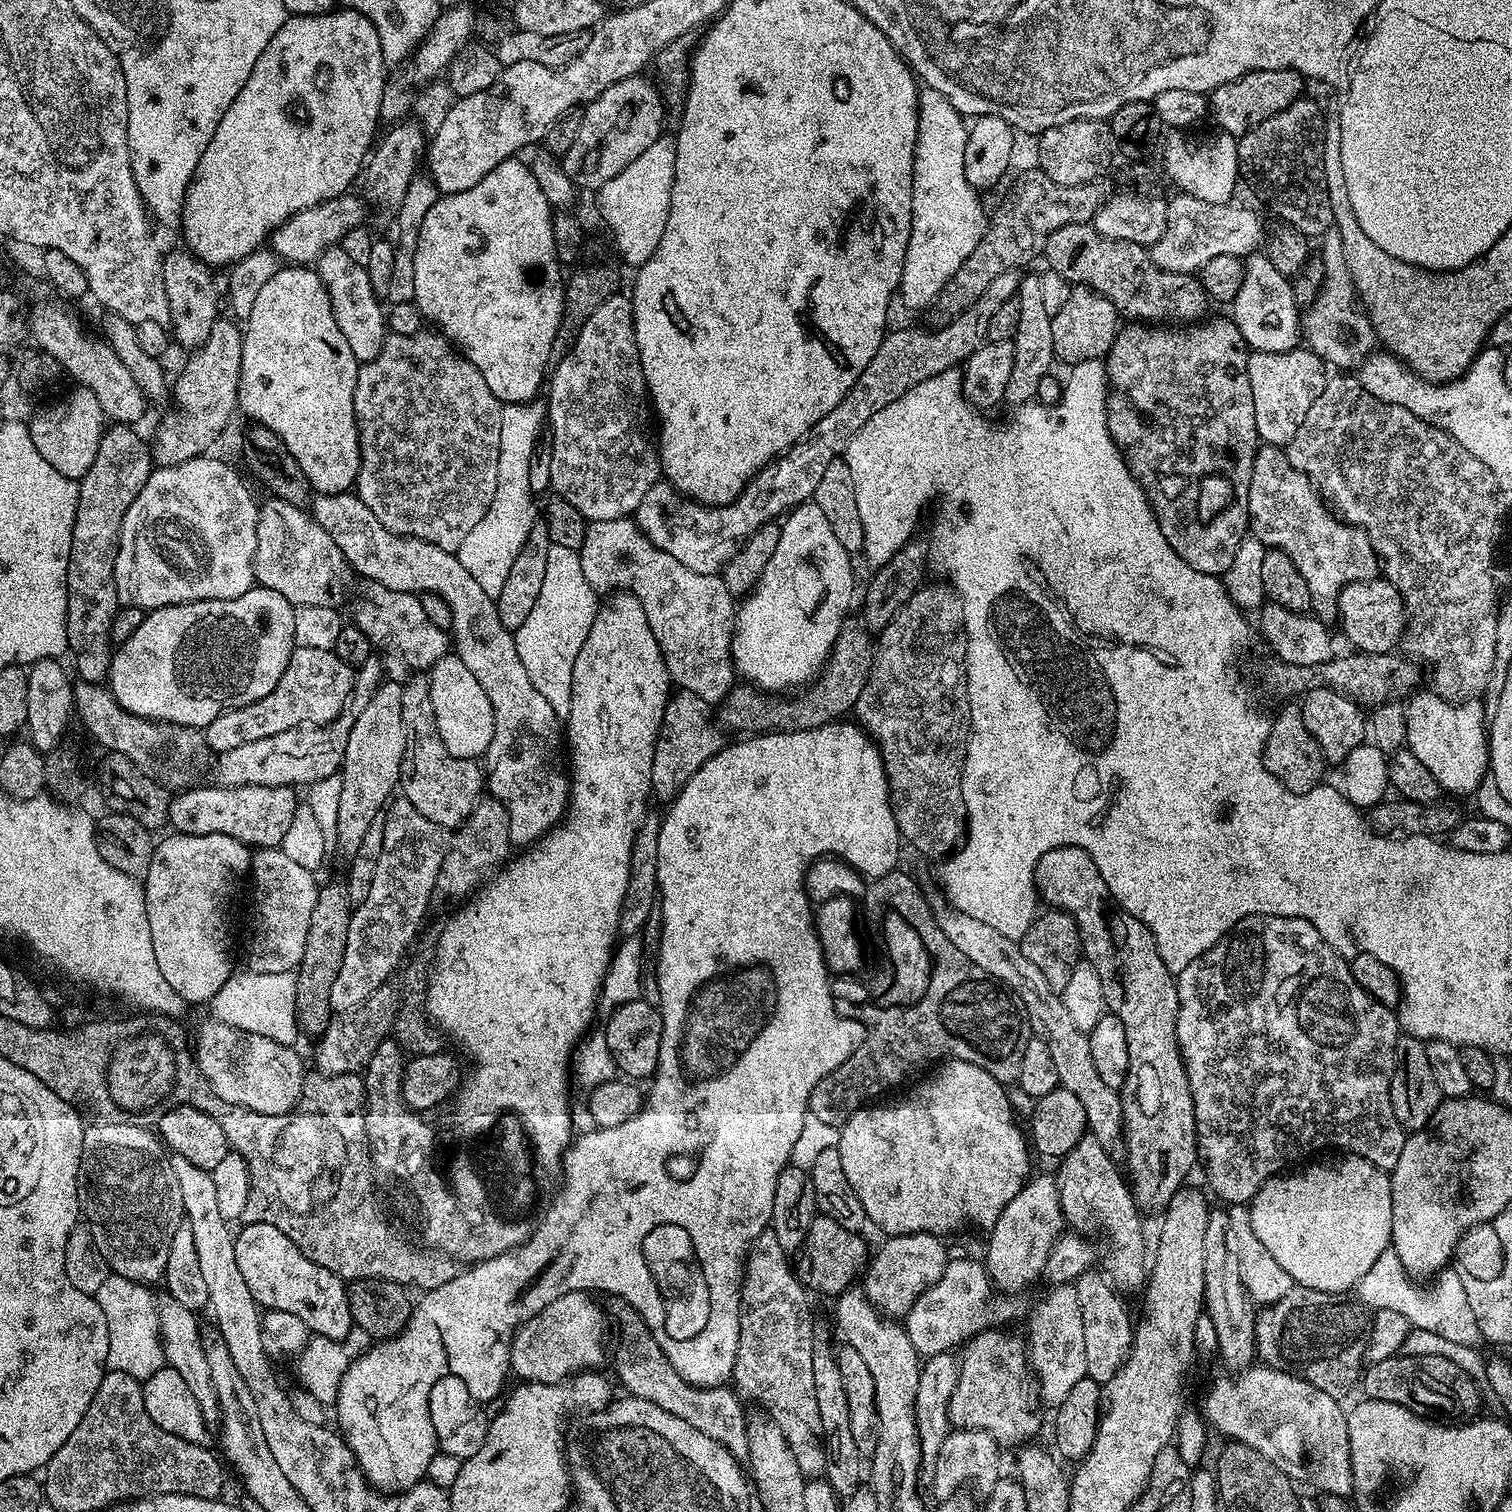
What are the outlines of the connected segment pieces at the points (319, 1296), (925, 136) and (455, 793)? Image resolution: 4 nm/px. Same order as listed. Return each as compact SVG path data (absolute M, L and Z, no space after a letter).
M246 1224L234 1236L234 1258L238 1258L238 1271L246 1281L250 1294L254 1294L257 1305L264 1310L286 1310L286 1314L298 1314L308 1323L309 1333L325 1336L331 1340L344 1340L354 1327L352 1311L348 1305L348 1290L345 1281L335 1276L330 1270L310 1262L278 1226L269 1224Z
M924 86L919 89L919 93L917 155L912 175L912 237L906 250L908 268L904 271L902 281L902 291L908 295L908 300L920 300L920 288L944 289L952 277L952 268L959 270L962 262L974 254L974 246L978 246L984 237L989 221L976 197L979 196L977 189L966 178L966 138L969 125L962 122L960 112L954 110L948 99L938 94L938 90Z
M417 674L403 681L403 686L402 726L406 729L406 750L400 767L399 791L403 799L411 802L423 816L430 818L430 822L445 830L455 830L482 799L486 788L485 773L477 761L454 758L454 754L446 750L446 742L442 742L438 734L434 718L428 676Z

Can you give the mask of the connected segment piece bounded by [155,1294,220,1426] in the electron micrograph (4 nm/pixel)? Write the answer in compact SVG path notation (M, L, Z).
M167 1294L157 1295L155 1301L160 1327L160 1345L164 1348L167 1367L178 1370L178 1374L182 1374L186 1386L190 1386L190 1391L194 1393L198 1410L202 1410L202 1418L206 1423L209 1426L219 1425L218 1394L214 1394L214 1382L210 1382L210 1365L206 1363L204 1339L202 1331L200 1332L200 1324L196 1321L197 1313L182 1306L177 1299Z

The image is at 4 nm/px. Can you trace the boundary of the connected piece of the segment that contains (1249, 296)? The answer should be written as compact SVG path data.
M1267 253L1245 257L1244 276L1238 294L1230 303L1231 319L1248 346L1257 352L1280 353L1299 347L1302 340L1302 316L1294 300L1293 283L1271 265Z

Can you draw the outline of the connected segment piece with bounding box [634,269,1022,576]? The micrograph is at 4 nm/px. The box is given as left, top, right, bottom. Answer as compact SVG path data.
M1015 269L1000 274L990 282L989 289L978 298L978 302L974 302L974 306L970 306L970 310L961 316L951 317L933 332L927 332L924 328L889 331L878 346L878 354L870 358L870 366L862 370L858 382L854 382L846 398L842 398L842 402L838 402L838 406L834 406L834 410L830 410L822 422L815 424L803 440L757 472L731 504L701 504L699 500L683 496L674 485L667 482L650 486L650 490L646 490L646 498L642 498L634 513L634 519L646 539L658 546L658 550L678 558L686 570L694 570L694 574L717 575L759 528L779 521L792 509L809 503L815 497L818 482L822 482L830 462L843 457L850 438L854 438L854 434L858 434L858 430L862 430L862 426L866 426L866 422L870 422L878 410L890 406L890 402L898 402L898 398L914 390L918 382L951 372L976 353L981 344L988 340L990 317L1003 303L1015 297L1021 279Z

